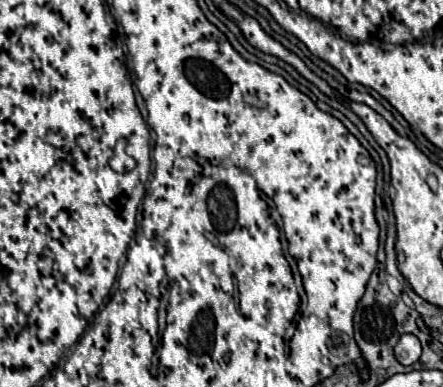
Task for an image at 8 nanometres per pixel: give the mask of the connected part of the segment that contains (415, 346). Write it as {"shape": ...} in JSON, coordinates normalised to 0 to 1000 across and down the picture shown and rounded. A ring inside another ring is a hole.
{"shape":[[[907,866],[892,891],[892,922],[905,943],[932,943],[950,922],[950,886],[937,866]]]}

